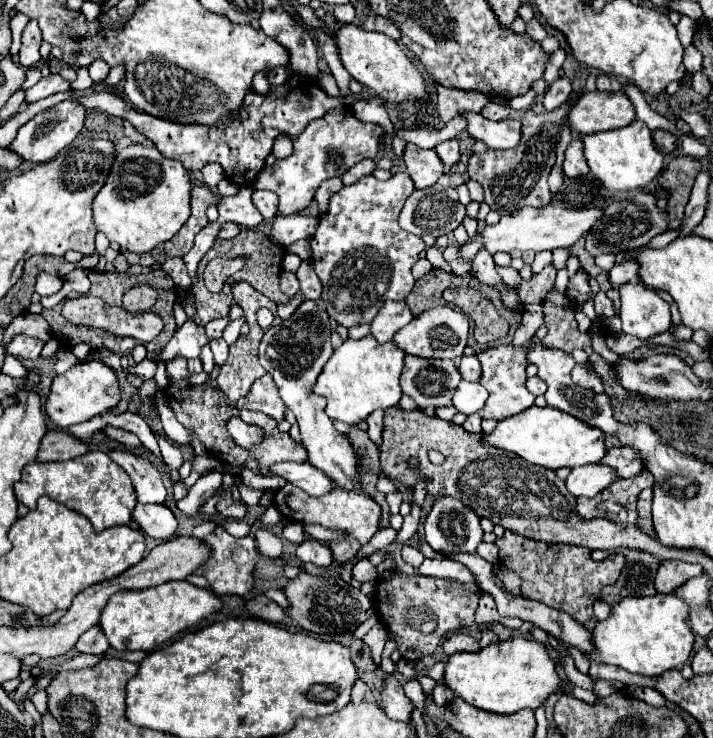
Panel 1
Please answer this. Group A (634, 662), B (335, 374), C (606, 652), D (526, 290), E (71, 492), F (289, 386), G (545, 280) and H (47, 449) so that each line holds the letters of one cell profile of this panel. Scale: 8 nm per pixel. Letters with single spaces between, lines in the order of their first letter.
A C
B
D G
E
F
H

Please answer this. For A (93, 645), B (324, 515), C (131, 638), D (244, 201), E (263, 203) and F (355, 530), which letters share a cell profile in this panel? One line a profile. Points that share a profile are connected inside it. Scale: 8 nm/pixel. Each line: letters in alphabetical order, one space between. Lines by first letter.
A
B F
C
D
E

